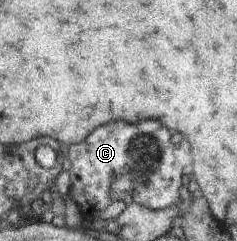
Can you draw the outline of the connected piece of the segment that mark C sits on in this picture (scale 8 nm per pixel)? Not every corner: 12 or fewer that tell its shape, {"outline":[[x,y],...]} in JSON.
{"outline":[[160,121],[100,127],[70,150],[70,194],[112,221],[131,201],[180,205],[182,167]]}

